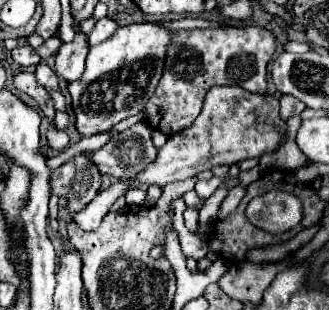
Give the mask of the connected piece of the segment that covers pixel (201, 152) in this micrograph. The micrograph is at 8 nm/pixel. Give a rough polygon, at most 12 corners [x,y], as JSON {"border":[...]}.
{"border":[[215,86],[135,180],[75,214],[95,230],[131,186],[165,186],[273,152],[275,96]]}

